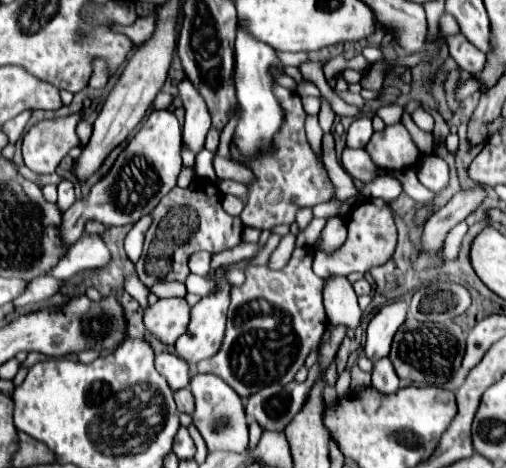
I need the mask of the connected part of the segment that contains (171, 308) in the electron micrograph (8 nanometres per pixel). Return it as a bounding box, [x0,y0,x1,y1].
[144,299,190,347]

